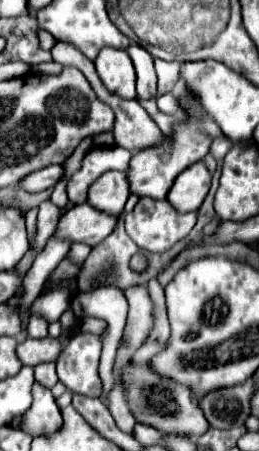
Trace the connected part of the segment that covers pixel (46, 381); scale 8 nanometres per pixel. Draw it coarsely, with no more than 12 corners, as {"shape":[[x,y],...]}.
{"shape":[[55,364],[35,366],[35,382],[43,388],[57,384]]}

